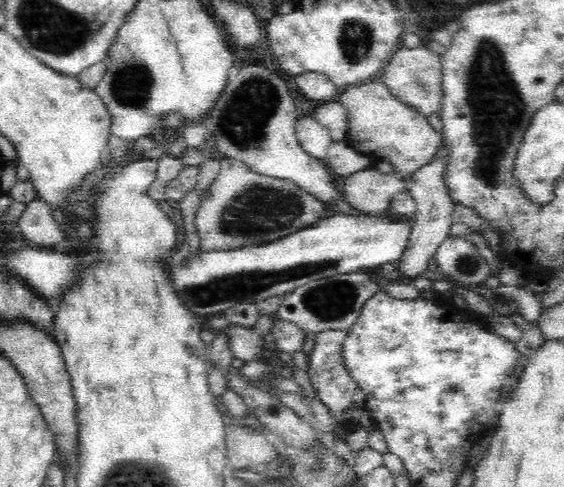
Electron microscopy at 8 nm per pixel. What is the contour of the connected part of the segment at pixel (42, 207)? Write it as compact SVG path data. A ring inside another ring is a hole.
M35 198L25 204L25 212L17 222L17 230L29 243L54 248L67 238L55 216L54 210L44 200Z

